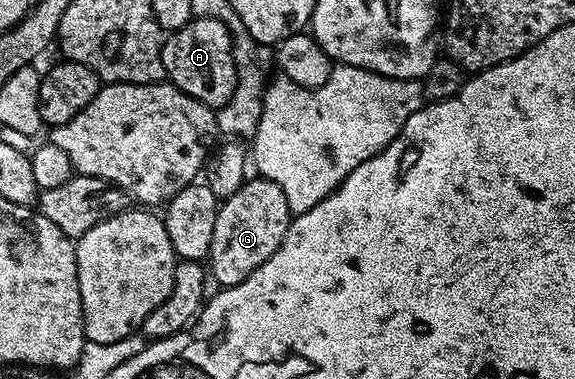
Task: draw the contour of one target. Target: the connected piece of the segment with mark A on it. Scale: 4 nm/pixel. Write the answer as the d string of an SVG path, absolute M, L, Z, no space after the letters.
M196 16L177 32L169 32L163 37L160 53L164 75L178 90L190 94L198 102L215 110L223 108L236 85L232 34L221 20L213 16Z

